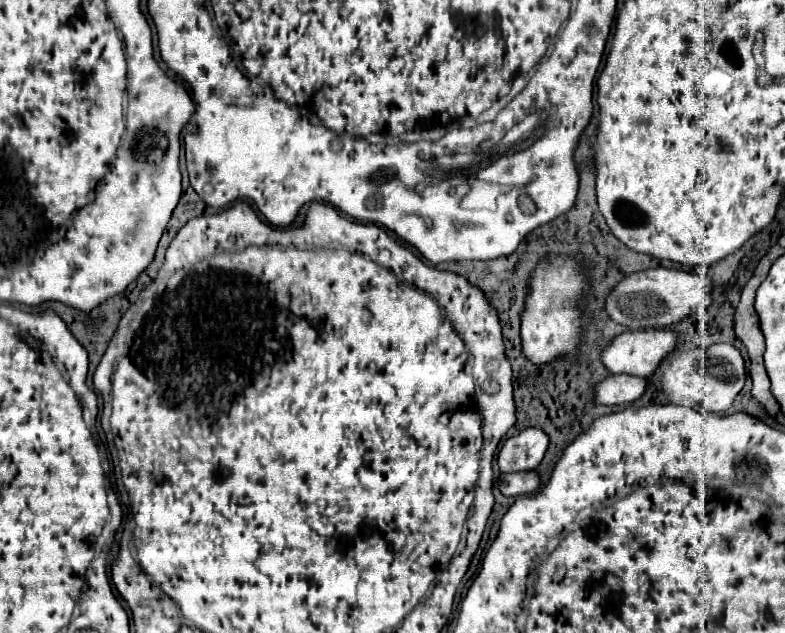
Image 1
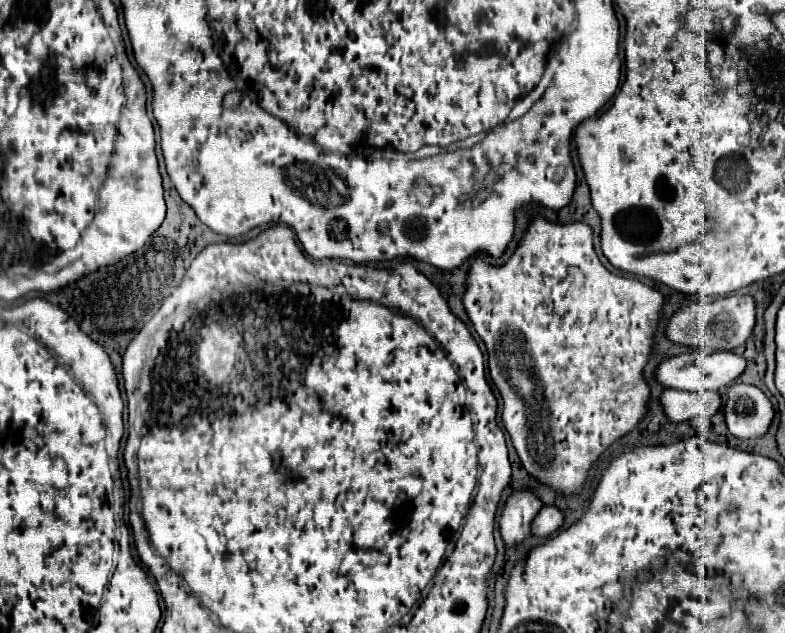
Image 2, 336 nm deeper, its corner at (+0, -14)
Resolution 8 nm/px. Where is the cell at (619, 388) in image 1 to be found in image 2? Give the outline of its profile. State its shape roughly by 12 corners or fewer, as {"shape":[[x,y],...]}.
{"shape":[[664,389],[660,405],[672,421],[712,417],[718,393]]}

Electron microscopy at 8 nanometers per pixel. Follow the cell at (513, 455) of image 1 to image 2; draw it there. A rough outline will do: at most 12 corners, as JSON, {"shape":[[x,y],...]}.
{"shape":[[528,487],[510,493],[500,515],[506,545],[530,535],[540,497]]}

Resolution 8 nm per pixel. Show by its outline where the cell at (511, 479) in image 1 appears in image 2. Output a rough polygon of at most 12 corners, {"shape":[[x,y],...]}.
{"shape":[[544,505],[532,521],[532,535],[548,537],[562,525],[562,513]]}

